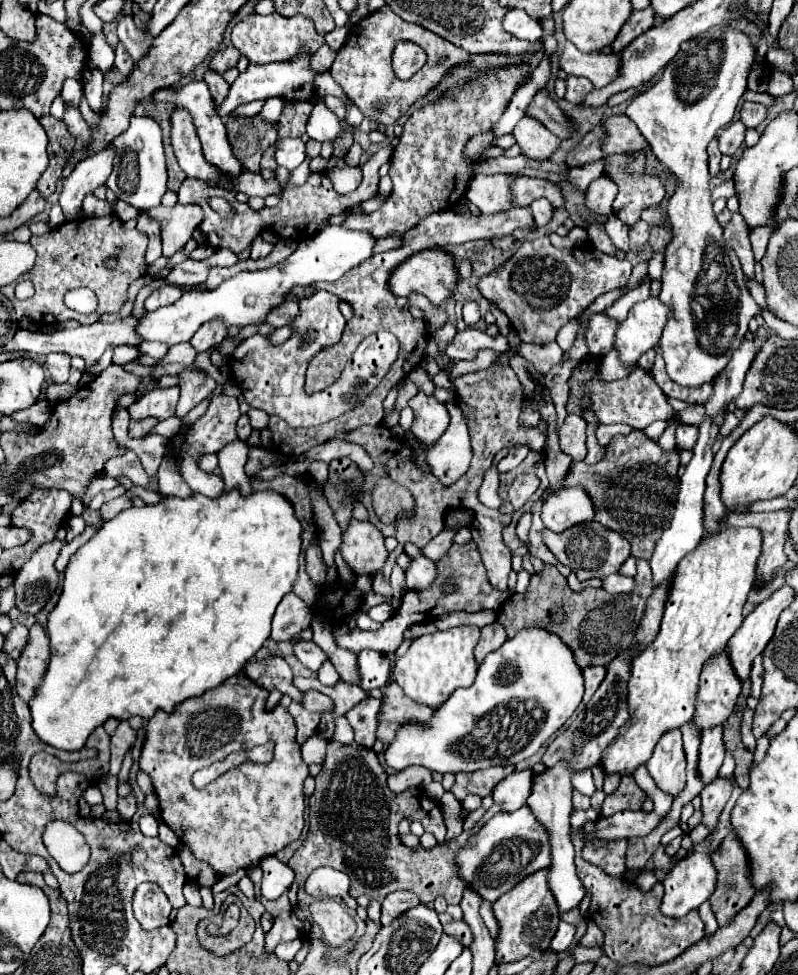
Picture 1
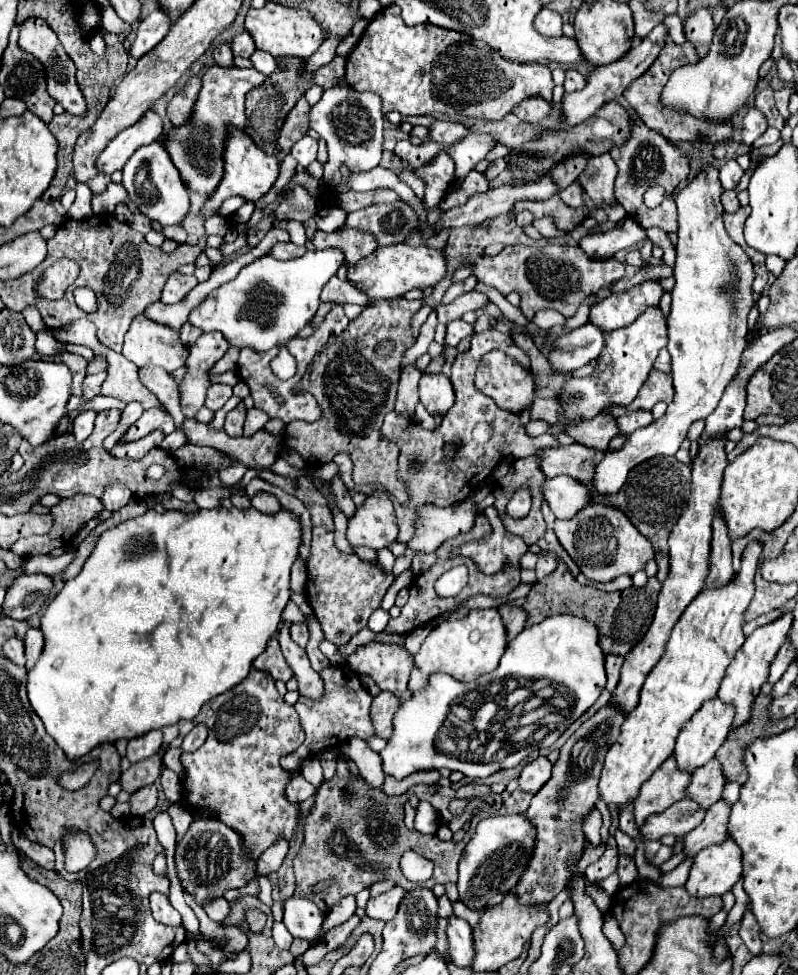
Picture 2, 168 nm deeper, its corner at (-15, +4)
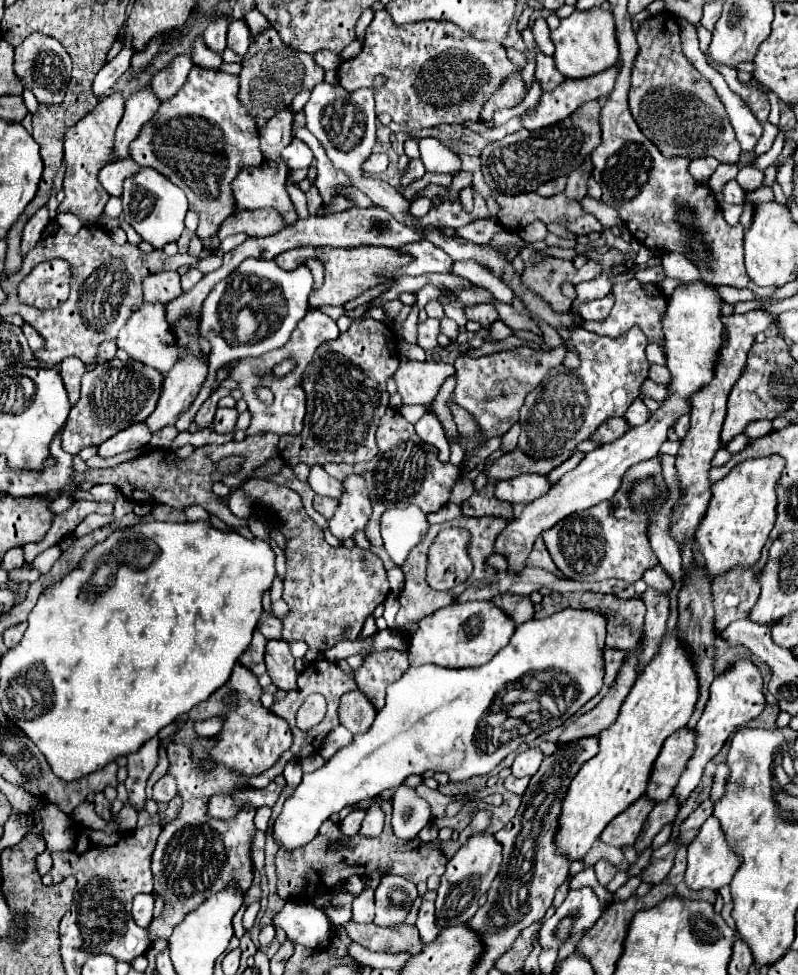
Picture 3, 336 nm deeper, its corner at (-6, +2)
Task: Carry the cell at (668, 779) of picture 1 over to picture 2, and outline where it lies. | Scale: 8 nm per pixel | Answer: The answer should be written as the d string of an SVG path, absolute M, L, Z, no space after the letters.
M671 755L649 781L641 785L639 797L635 799L635 821L643 825L643 821L653 815L665 811L675 801L689 797L687 781L691 781L691 773L683 773L675 765L675 757Z

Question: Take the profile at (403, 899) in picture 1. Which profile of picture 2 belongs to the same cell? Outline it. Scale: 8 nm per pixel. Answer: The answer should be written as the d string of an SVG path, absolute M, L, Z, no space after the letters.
M393 887L391 891L387 891L379 897L371 897L365 911L373 919L391 921L391 917L395 917L395 913L399 911L399 901L403 901L405 895L407 895L407 891L403 887Z

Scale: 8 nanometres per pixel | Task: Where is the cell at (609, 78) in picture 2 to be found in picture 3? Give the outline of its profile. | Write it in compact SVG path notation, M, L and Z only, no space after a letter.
M610 67L608 71L602 71L598 75L592 75L592 77L586 77L586 79L566 79L562 81L556 89L552 91L546 91L542 93L540 101L536 103L534 111L526 111L520 115L520 121L526 129L542 129L542 127L548 127L548 125L554 125L566 117L570 117L582 103L588 103L592 99L604 99L610 95L610 89L614 87L614 79L618 75L618 69L616 67Z

